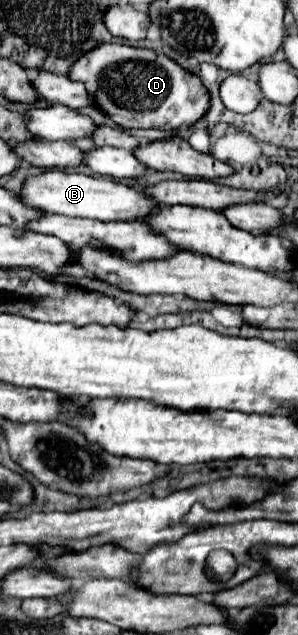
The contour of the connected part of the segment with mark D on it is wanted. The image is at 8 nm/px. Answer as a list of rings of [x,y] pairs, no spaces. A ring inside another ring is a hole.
[[[117,42],[99,44],[97,48],[83,52],[71,64],[67,76],[83,82],[95,106],[125,130],[177,130],[181,126],[193,126],[209,108],[209,92],[195,74],[189,70],[183,72],[177,62],[147,48]]]

